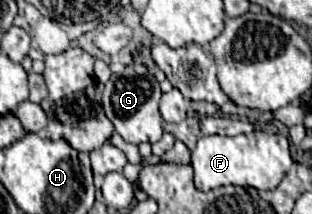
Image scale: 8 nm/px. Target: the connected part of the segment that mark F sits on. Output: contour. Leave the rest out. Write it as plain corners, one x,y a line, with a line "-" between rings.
256,128
250,134
238,136
202,136
192,152
194,184
198,190
208,192
226,184
252,186
256,190
274,190
291,168
293,159
288,150
288,138
282,134
270,134

